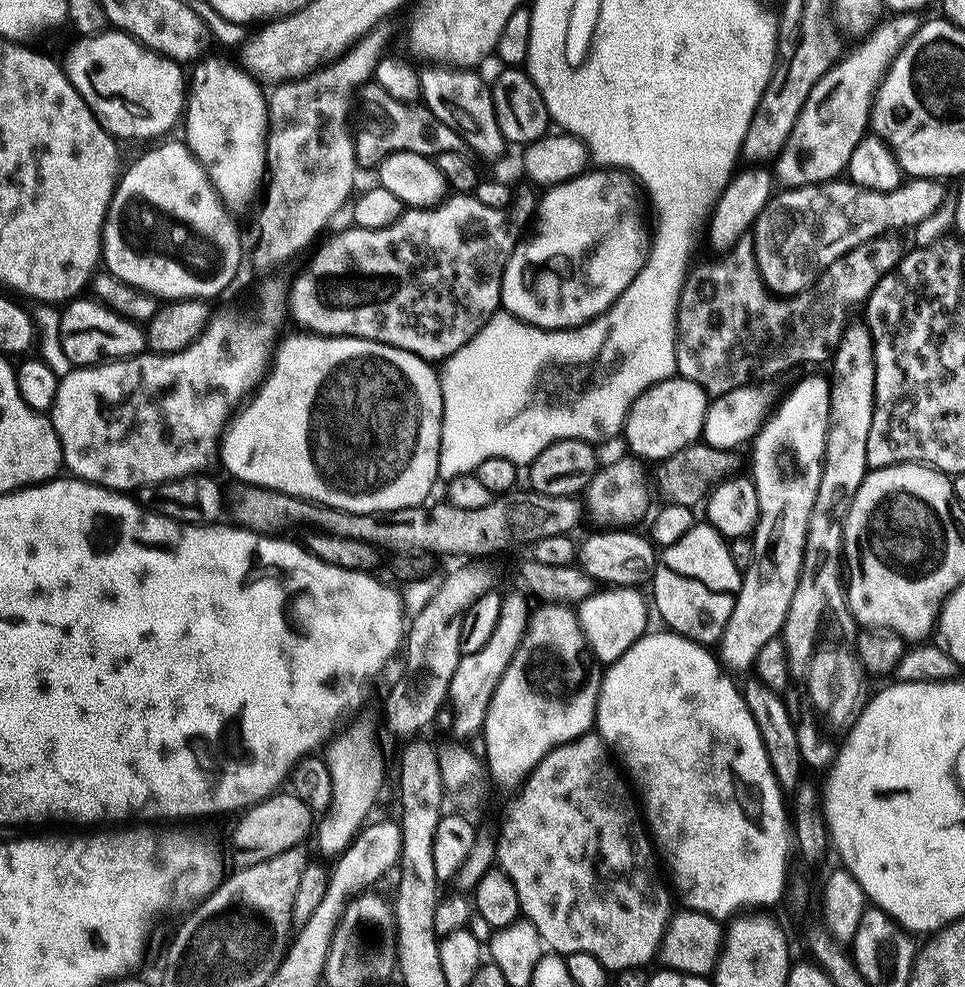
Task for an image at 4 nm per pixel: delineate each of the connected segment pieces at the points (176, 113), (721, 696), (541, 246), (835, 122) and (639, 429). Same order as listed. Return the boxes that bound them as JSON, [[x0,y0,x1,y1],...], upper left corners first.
[[62,30,186,138],[594,630,790,922],[500,170,650,332],[774,13,920,189],[622,378,710,462]]

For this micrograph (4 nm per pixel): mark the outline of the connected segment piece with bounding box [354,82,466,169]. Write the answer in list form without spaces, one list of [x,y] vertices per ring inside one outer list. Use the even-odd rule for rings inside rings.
[[[369,82],[359,89],[358,108],[360,121],[354,124],[356,162],[361,169],[375,169],[385,158],[395,152],[413,152],[423,156],[436,157],[443,152],[464,152],[466,145],[460,133],[442,122],[429,108],[398,102],[390,98],[382,86]]]

